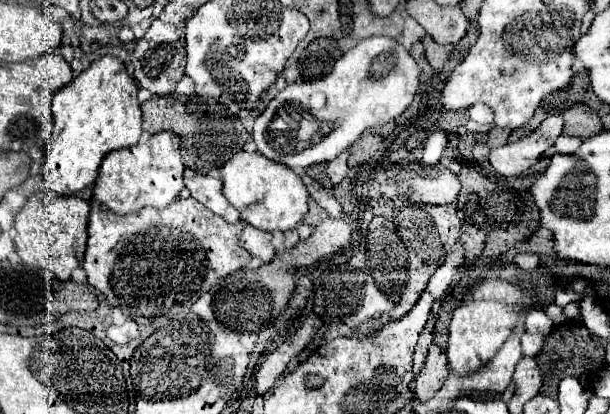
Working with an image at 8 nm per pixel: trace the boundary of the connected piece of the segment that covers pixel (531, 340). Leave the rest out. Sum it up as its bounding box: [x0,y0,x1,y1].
[522,332,548,356]

